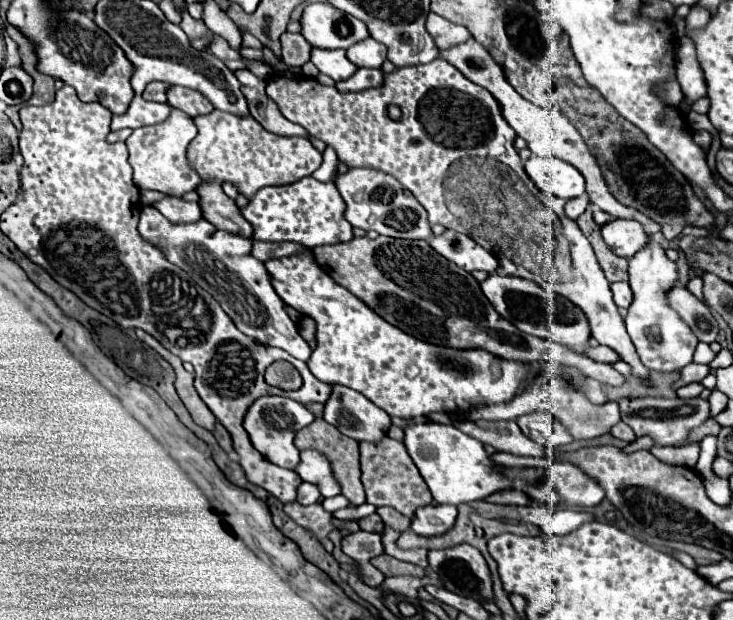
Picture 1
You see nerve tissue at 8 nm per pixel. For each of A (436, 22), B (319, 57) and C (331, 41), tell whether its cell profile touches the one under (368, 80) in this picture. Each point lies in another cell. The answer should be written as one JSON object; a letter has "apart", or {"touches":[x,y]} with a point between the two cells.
{"A":"apart","B":{"touches":[349,77]},"C":"apart"}

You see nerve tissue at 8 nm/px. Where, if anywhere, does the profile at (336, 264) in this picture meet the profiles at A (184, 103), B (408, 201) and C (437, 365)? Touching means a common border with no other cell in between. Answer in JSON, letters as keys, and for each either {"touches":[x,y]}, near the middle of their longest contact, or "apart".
{"A":"apart","B":{"touches":[403,238]},"C":{"touches":[404,331]}}

